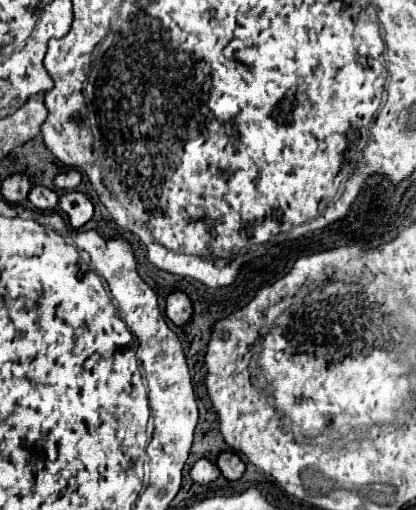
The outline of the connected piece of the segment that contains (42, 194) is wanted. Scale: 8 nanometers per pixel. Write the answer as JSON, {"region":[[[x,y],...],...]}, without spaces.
{"region":[[[35,186],[29,192],[29,202],[39,210],[55,210],[59,204],[59,196],[45,186]]]}

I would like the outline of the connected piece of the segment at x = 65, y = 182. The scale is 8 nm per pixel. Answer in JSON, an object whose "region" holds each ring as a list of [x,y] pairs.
{"region":[[[77,170],[61,172],[61,174],[55,178],[55,186],[61,188],[61,190],[75,190],[79,184],[81,184],[81,174],[79,174]]]}

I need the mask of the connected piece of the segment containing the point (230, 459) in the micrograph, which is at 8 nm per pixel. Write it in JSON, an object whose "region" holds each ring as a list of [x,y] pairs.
{"region":[[[231,452],[219,454],[217,466],[219,466],[221,474],[223,474],[227,480],[231,480],[231,482],[239,480],[239,478],[243,476],[243,472],[245,472],[245,462],[243,462],[237,454],[231,454]]]}

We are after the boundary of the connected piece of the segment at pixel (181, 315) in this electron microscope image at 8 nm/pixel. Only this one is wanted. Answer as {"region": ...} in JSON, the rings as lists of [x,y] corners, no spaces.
{"region":[[[177,290],[177,292],[167,296],[167,310],[165,310],[165,314],[167,314],[167,318],[173,324],[185,326],[191,320],[191,312],[193,312],[191,300],[189,300],[189,296],[185,292]]]}

